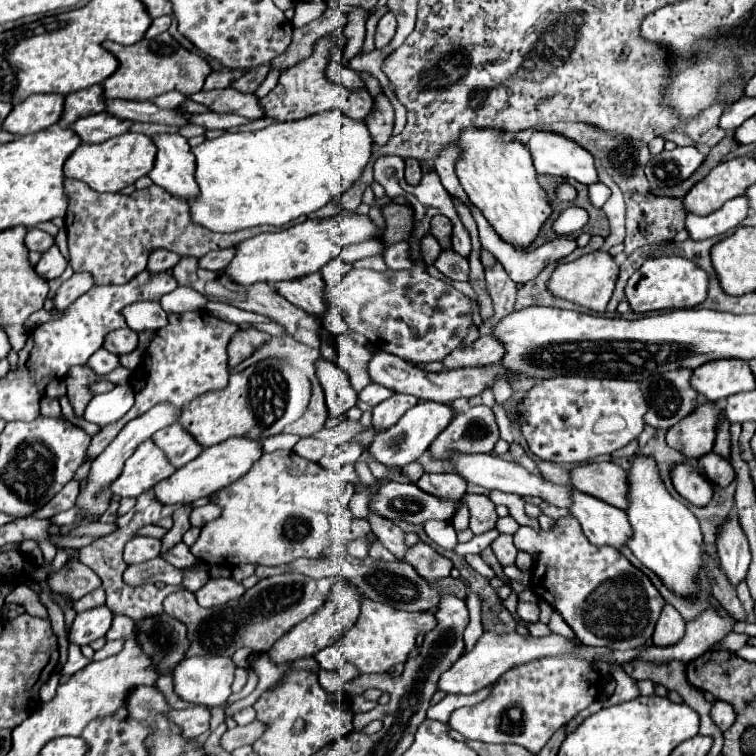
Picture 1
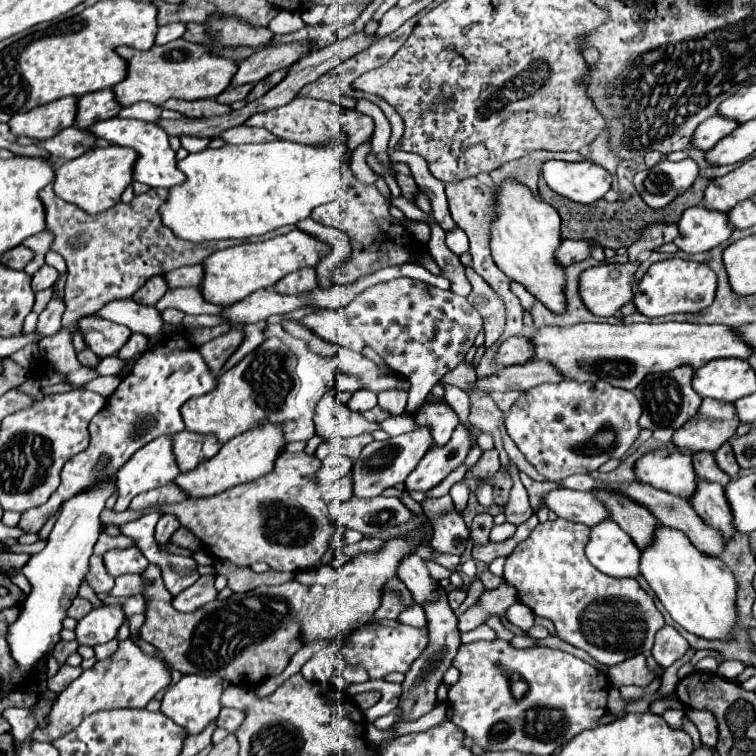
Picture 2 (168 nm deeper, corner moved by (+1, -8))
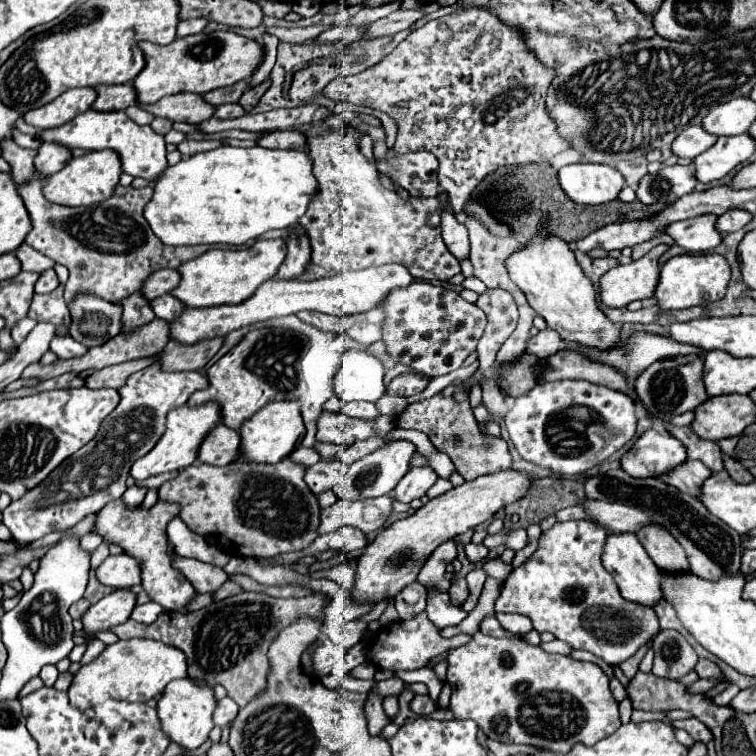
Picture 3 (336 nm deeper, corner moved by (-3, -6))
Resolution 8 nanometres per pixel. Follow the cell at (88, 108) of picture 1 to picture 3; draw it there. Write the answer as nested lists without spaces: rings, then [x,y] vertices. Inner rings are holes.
[[[131,83],[125,85],[101,85],[95,89],[97,99],[93,103],[95,111],[121,111],[137,103],[135,89]]]

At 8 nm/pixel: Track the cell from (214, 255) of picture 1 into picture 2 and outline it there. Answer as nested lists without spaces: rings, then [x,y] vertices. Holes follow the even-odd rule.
[[[193,265],[193,267],[181,267],[175,271],[169,271],[165,275],[167,289],[177,289],[177,287],[193,287],[199,285],[203,279],[203,265]]]

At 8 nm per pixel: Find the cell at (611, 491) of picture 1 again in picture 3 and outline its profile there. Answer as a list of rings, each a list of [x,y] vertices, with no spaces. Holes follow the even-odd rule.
[[[645,525],[645,529],[637,531],[637,537],[649,557],[665,571],[689,569],[683,547],[671,537],[671,533],[661,525]]]

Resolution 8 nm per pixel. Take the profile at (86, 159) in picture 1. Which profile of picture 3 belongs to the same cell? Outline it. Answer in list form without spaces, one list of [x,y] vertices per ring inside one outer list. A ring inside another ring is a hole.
[[[113,149],[85,153],[81,157],[71,159],[59,173],[47,179],[45,197],[51,203],[59,203],[67,207],[91,207],[101,201],[107,201],[107,197],[113,197],[121,173],[123,173],[121,161],[117,161],[117,153],[113,153]]]

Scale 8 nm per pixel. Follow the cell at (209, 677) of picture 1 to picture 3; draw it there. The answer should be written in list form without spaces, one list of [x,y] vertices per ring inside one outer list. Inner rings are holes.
[[[191,677],[185,679],[177,679],[171,681],[159,703],[157,703],[157,713],[161,719],[161,727],[167,733],[167,737],[175,743],[179,743],[185,749],[197,749],[199,745],[203,745],[211,733],[213,725],[213,709],[217,707],[217,699],[215,699],[215,691],[209,683],[205,681],[197,681]]]

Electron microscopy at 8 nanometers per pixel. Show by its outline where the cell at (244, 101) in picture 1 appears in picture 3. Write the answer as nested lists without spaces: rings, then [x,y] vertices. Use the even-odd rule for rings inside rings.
[[[195,93],[169,95],[153,105],[141,105],[141,107],[153,113],[155,117],[167,117],[171,121],[185,121],[185,123],[201,123],[215,115],[215,107],[211,107],[201,95]]]

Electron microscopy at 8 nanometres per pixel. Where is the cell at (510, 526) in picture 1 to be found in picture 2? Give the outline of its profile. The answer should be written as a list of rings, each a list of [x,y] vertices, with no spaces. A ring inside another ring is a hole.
[[[503,523],[503,525],[495,525],[491,529],[491,535],[489,535],[489,541],[493,543],[499,543],[499,541],[505,541],[505,539],[511,539],[515,535],[515,525],[511,523]]]

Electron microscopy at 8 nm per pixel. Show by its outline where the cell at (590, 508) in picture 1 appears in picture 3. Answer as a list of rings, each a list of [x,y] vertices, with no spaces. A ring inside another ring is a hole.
[[[635,533],[607,535],[601,561],[603,561],[603,567],[613,575],[613,579],[615,579],[615,583],[617,583],[617,587],[625,599],[653,607],[663,597],[661,585],[659,585],[659,569],[651,561],[651,557],[645,553],[645,549],[639,543]]]

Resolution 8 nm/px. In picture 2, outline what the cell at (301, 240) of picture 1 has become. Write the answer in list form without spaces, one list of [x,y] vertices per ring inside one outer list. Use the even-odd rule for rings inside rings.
[[[289,231],[287,235],[273,237],[269,241],[259,241],[259,243],[243,243],[235,245],[229,249],[215,251],[205,259],[203,265],[203,281],[201,281],[201,295],[205,301],[215,303],[215,305],[233,305],[247,295],[251,295],[257,289],[263,287],[273,287],[281,275],[287,275],[289,271],[297,271],[301,267],[315,267],[325,255],[329,247],[311,235],[303,231]]]

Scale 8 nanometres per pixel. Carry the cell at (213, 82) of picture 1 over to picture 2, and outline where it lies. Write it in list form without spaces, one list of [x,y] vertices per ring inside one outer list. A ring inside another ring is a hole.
[[[293,41],[293,43],[283,43],[283,45],[273,45],[265,47],[259,53],[239,61],[239,71],[233,77],[231,85],[243,85],[243,83],[259,83],[263,77],[287,69],[293,63],[297,63],[301,57],[313,51],[311,41]]]

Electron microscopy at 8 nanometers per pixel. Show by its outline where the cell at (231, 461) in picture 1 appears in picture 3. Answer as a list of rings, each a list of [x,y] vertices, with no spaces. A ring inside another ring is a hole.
[[[275,401],[265,405],[265,409],[257,411],[249,421],[241,425],[241,445],[237,461],[249,463],[277,463],[283,457],[291,455],[299,437],[305,437],[305,425],[299,413],[299,401]]]

